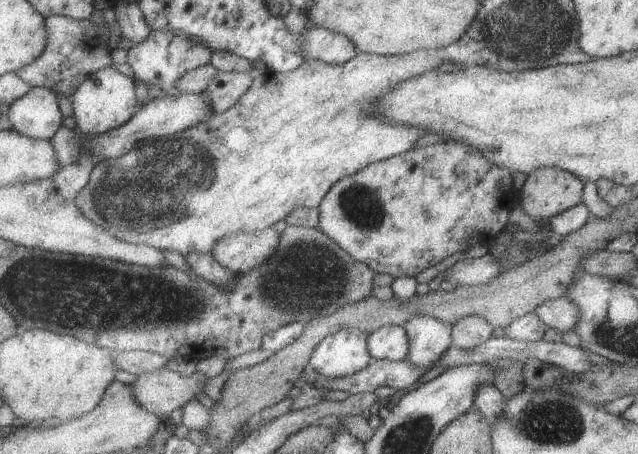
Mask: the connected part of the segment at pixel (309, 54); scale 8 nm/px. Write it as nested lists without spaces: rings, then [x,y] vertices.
[[[308,25],[303,36],[303,56],[306,60],[322,60],[327,64],[343,64],[353,60],[359,50],[354,40],[328,28]]]

